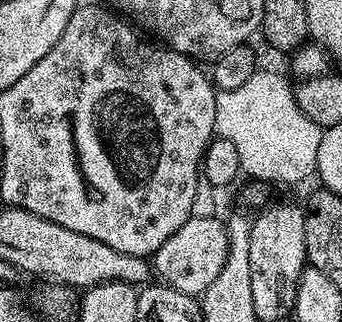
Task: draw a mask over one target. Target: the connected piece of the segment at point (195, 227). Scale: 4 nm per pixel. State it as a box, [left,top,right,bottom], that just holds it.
[151,214,228,298]

